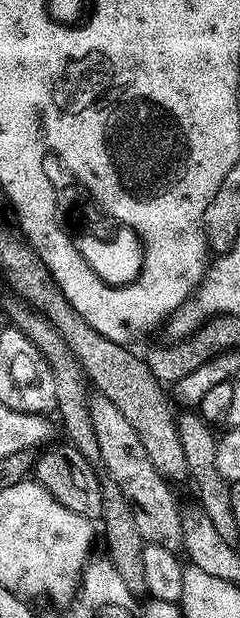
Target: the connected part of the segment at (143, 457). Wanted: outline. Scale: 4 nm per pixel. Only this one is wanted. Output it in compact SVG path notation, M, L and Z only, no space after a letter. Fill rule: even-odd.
M91 395L88 405L92 430L96 432L96 442L100 446L101 467L112 474L112 482L120 486L120 494L124 494L132 506L142 539L147 544L177 549L182 543L182 515L180 507L174 502L174 492L170 489L173 487L159 474L156 466L152 466L152 458L148 458L148 450L144 450L144 442L140 442L131 423L108 398Z

